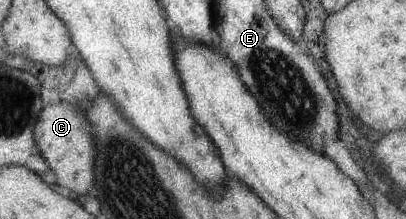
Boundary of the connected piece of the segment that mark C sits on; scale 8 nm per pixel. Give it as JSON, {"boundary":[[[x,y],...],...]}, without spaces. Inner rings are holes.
{"boundary":[[[62,101],[43,107],[37,116],[33,137],[42,158],[48,168],[56,174],[56,182],[62,188],[76,192],[78,196],[84,196],[92,190],[95,175],[95,144],[90,123],[74,104]]]}

